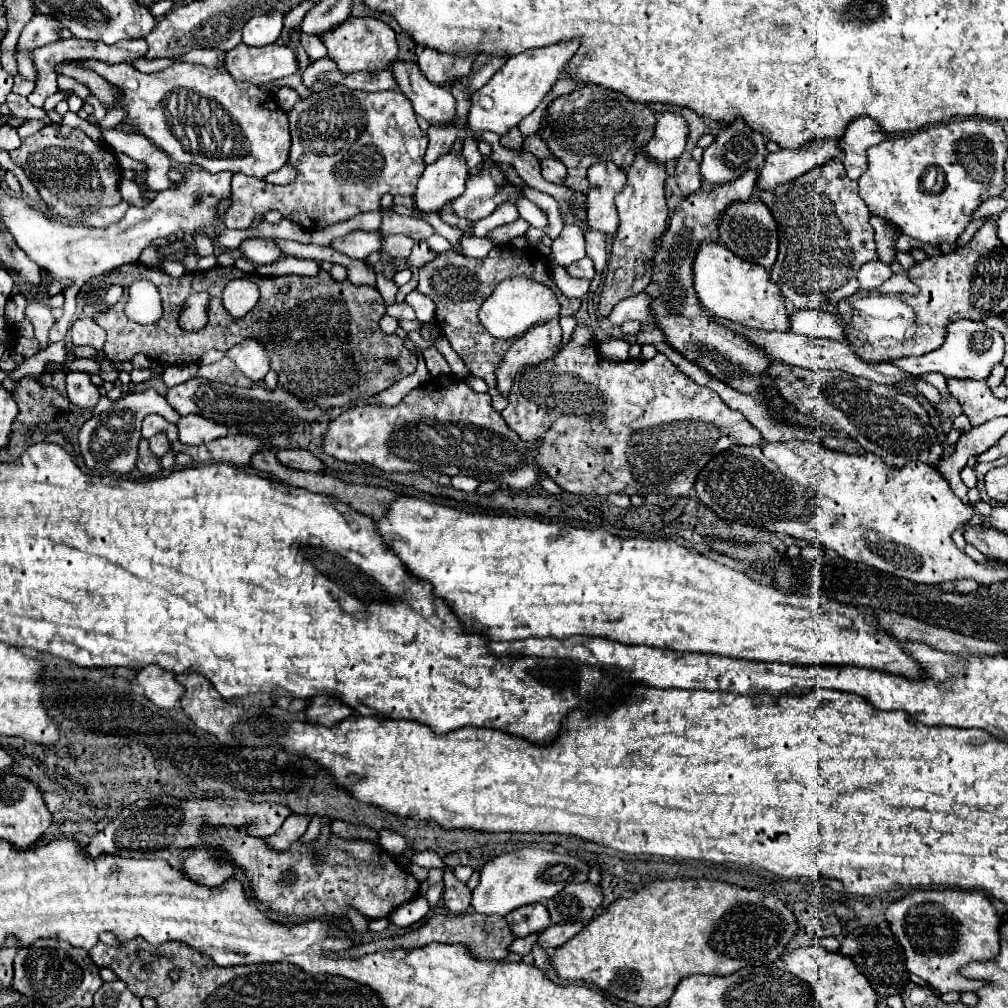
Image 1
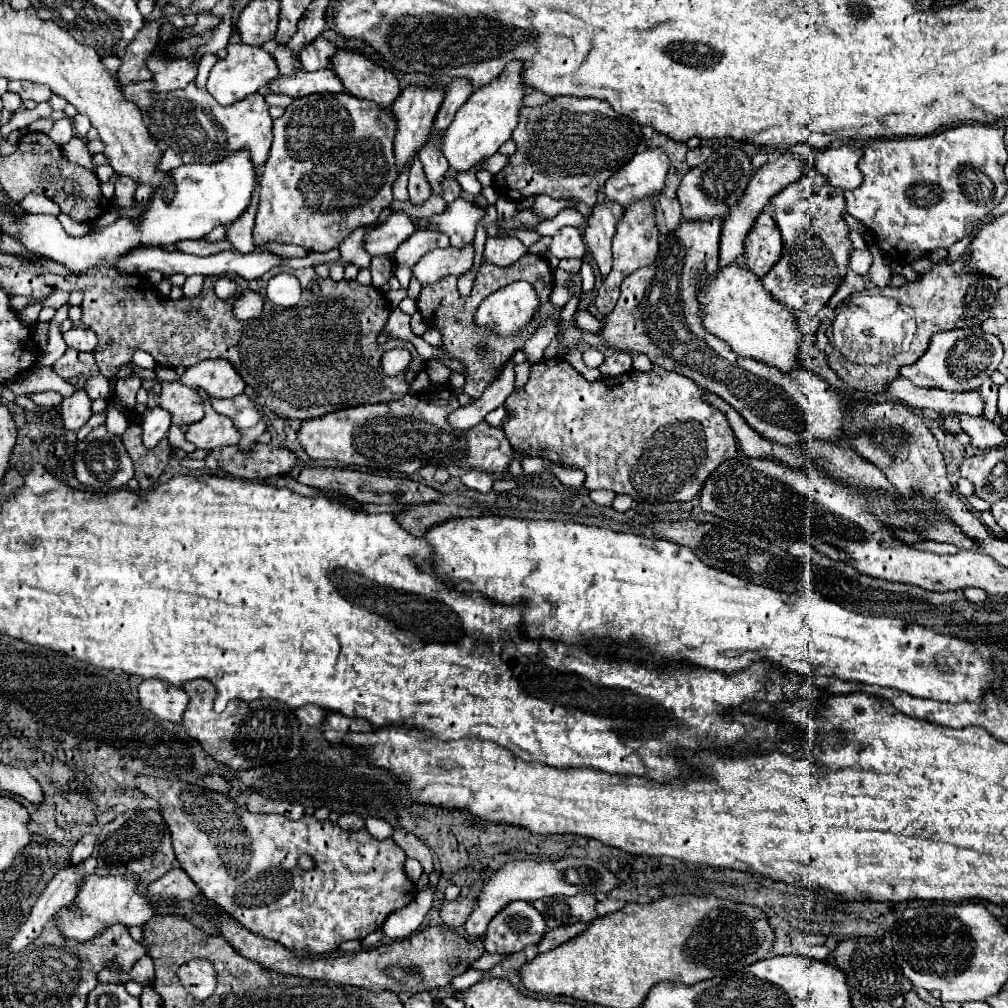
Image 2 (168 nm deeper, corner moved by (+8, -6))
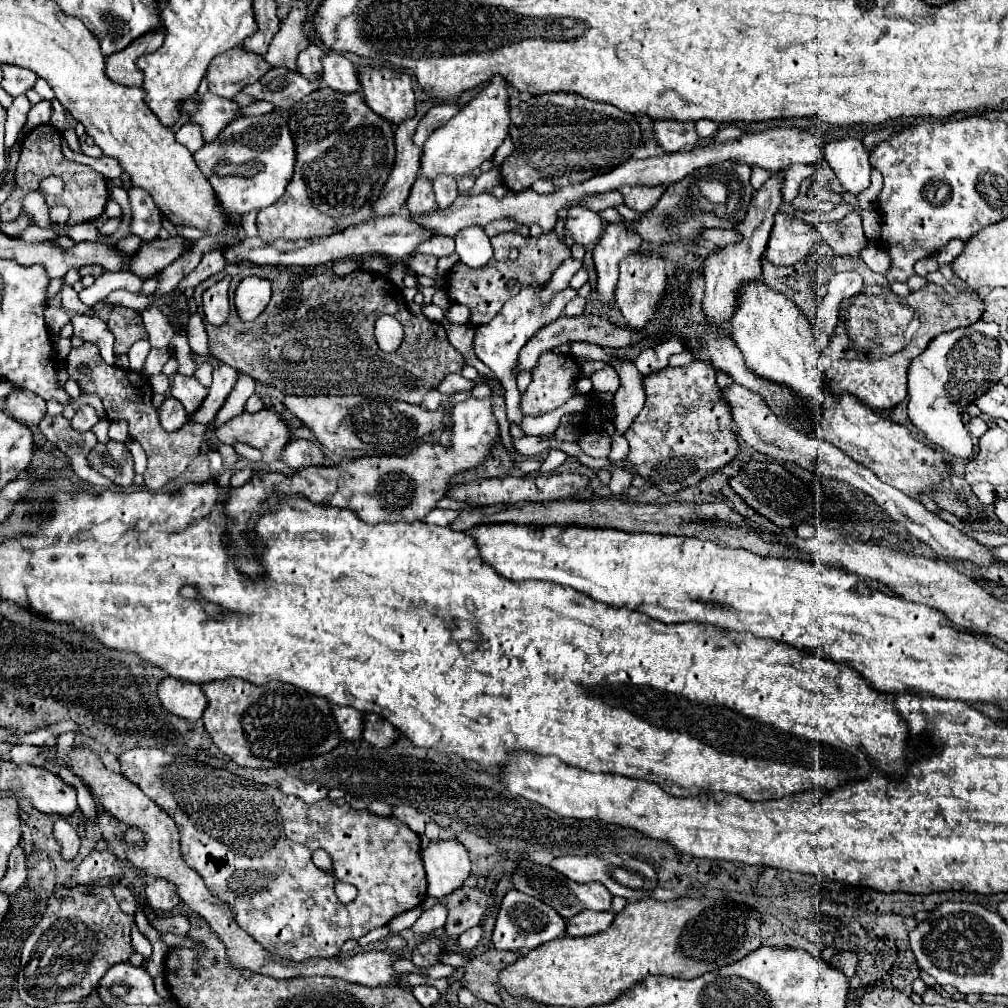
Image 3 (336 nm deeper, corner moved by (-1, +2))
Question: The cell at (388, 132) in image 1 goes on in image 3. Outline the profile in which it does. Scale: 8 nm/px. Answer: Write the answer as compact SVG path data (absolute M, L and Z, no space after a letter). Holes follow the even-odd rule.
M321 87L321 101L305 97L293 103L293 107L289 109L289 131L295 143L293 179L289 181L281 199L259 211L259 237L265 241L313 239L319 235L333 235L337 231L343 231L351 223L363 223L373 219L373 203L381 195L395 163L393 125L383 117L375 115L375 111L367 107L359 91L341 93L331 87Z

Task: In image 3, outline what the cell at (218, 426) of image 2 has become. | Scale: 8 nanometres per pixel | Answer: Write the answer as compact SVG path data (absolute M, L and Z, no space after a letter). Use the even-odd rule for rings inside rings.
M263 409L259 413L241 413L241 415L229 419L227 423L223 423L223 425L219 425L215 429L215 437L221 443L227 443L227 445L233 445L235 441L243 441L243 443L247 443L251 447L257 447L263 453L263 461L271 463L271 461L277 459L277 455L289 443L289 427L277 417L275 411Z

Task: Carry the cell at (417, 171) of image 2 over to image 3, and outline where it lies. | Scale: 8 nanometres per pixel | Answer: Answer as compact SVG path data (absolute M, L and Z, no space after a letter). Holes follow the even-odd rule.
M419 177L413 187L411 187L411 195L407 199L407 209L411 215L421 215L429 209L435 209L435 195L433 195L433 185L429 183L429 179Z

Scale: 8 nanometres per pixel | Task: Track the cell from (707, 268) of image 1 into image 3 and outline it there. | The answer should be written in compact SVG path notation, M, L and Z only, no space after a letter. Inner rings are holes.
M763 281L743 283L737 291L737 307L731 319L731 337L741 349L747 367L771 381L791 387L801 397L809 399L811 417L817 421L817 415L823 411L823 369L819 359L819 349L811 331L809 317L787 299L783 293L773 291Z

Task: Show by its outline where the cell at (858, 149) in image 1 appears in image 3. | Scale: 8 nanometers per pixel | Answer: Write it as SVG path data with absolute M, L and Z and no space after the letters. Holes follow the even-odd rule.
M847 137L825 145L825 159L845 191L859 195L871 185L869 153L863 141Z

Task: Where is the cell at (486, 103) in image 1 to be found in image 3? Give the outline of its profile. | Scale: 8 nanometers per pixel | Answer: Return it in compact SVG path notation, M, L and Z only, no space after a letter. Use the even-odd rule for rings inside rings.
M493 75L487 87L477 93L477 97L473 97L453 119L449 119L425 141L419 175L431 181L441 173L451 177L463 177L463 175L469 175L483 161L491 159L497 147L509 135L511 117L509 117L507 99L509 99L507 81L501 75Z

